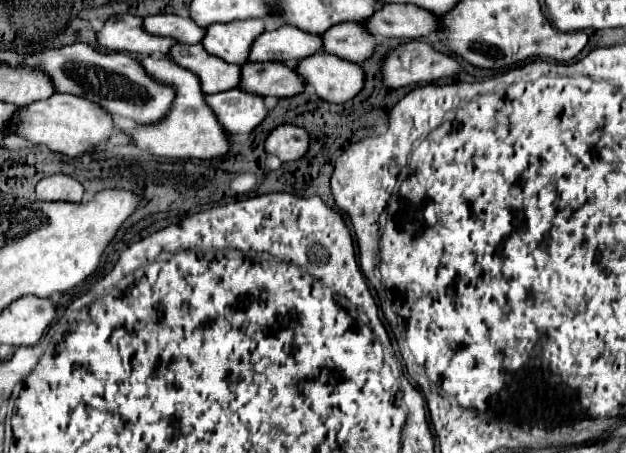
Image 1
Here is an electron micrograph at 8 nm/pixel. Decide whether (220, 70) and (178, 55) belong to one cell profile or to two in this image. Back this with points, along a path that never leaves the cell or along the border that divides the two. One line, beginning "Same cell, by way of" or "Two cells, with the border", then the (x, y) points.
Same cell, by way of (214, 65)

